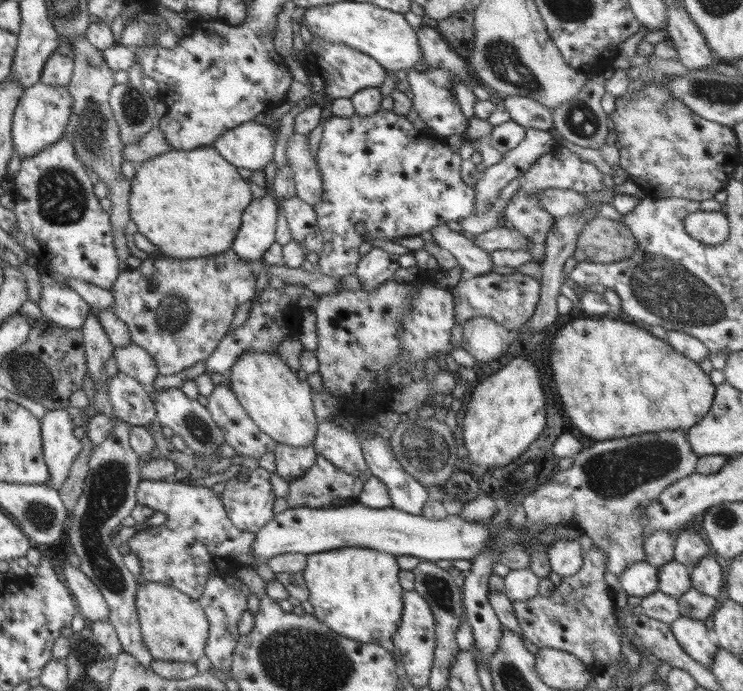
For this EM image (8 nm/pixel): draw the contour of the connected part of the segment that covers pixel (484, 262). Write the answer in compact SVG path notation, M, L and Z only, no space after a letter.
M446 223L435 226L431 232L433 242L449 250L466 275L483 275L493 271L494 263L489 256L490 252L478 248L462 233L450 230Z

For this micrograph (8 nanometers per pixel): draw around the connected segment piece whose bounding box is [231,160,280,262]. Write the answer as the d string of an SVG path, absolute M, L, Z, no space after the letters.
M268 163L264 172L266 174L267 186L264 187L267 191L266 195L260 199L252 199L252 202L244 209L242 214L242 228L238 230L238 236L232 244L232 250L243 260L261 260L263 254L276 242L274 232L276 232L276 218L280 209L280 203L276 202L272 192L272 184L277 171L276 163Z

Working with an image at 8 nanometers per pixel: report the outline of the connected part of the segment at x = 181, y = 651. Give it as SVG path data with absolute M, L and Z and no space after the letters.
M140 580L135 592L135 605L144 644L154 659L195 663L205 655L209 622L196 599L173 586Z

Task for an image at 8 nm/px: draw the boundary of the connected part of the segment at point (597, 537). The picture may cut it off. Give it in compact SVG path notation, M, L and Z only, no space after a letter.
M662 430L658 433L634 434L634 436L630 437L606 440L606 442L596 442L594 446L582 449L578 456L574 458L574 464L572 464L571 468L559 471L558 474L556 474L549 482L546 482L546 484L531 488L530 493L522 499L522 508L524 508L526 512L525 526L527 526L529 534L537 536L537 534L545 528L543 524L566 524L570 525L571 528L577 528L577 530L590 536L593 540L594 546L606 554L606 570L608 572L612 572L612 574L616 574L618 577L622 572L624 572L624 570L626 570L626 567L630 566L630 564L634 564L634 562L644 562L646 560L646 556L643 550L644 542L642 541L643 526L639 523L639 518L641 518L643 508L653 500L658 499L658 495L662 494L662 491L668 488L668 486L686 476L689 476L690 474L695 473L695 466L699 457L694 453L694 451L692 451L690 443L686 441L686 433L687 430Z

